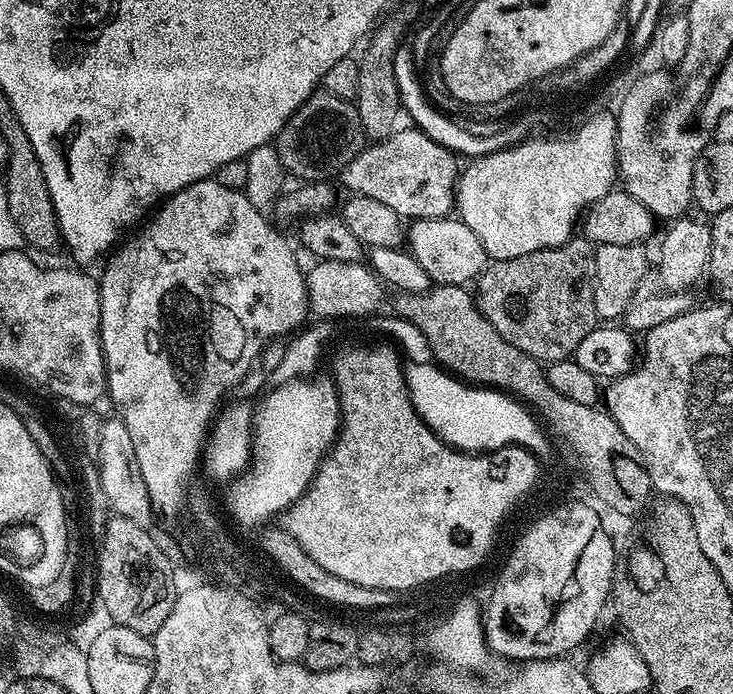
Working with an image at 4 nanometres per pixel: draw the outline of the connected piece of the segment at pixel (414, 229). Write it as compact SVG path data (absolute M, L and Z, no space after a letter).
M439 216L438 218L411 221L406 228L406 248L414 258L418 258L418 263L422 265L422 270L426 270L428 279L433 285L471 285L486 267L486 257L482 242L478 242L477 236L474 235L474 230L470 230L470 226L466 226L459 218Z

